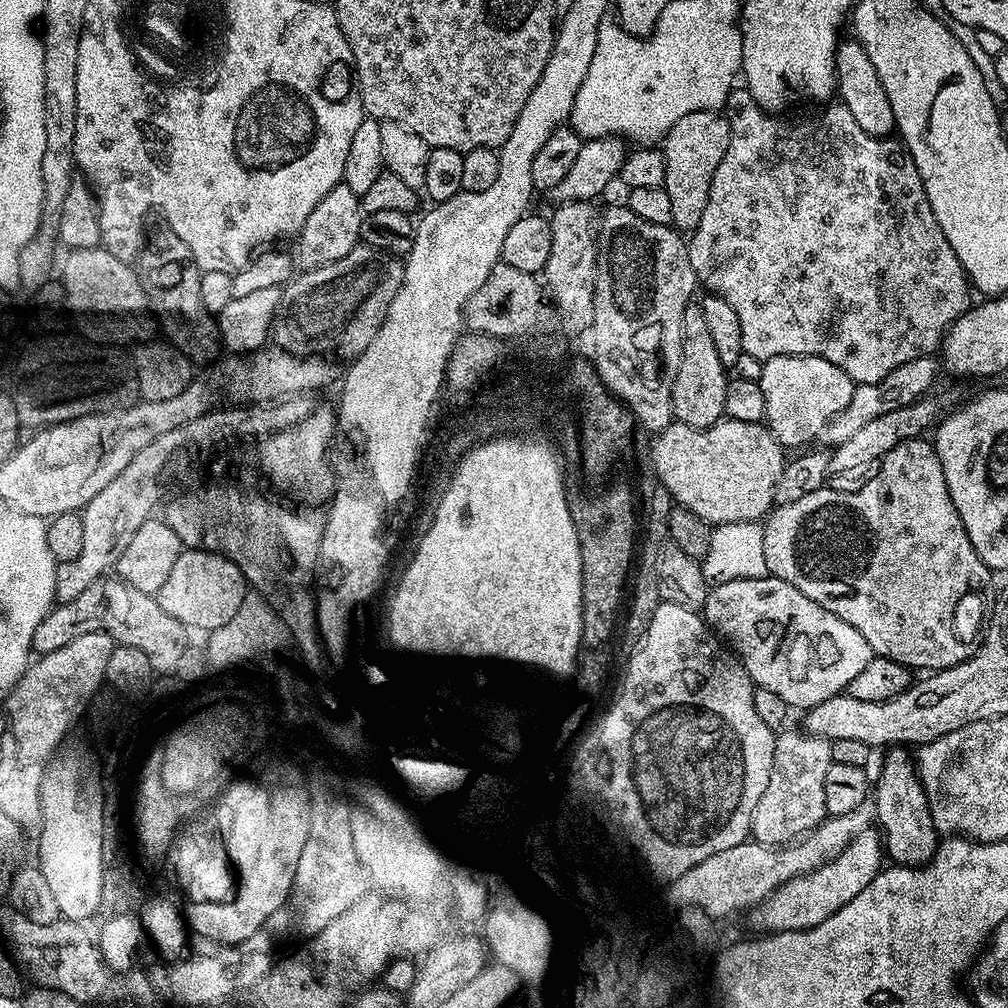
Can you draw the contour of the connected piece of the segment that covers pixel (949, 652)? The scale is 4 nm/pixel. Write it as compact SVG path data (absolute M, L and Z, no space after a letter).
M917 438L894 446L894 450L890 450L883 460L879 461L875 469L877 472L861 488L856 488L853 492L843 492L840 488L823 486L799 499L798 502L777 503L763 521L765 538L763 549L766 566L771 575L777 576L782 582L790 582L790 586L802 590L806 598L818 602L818 606L830 610L830 614L838 614L842 622L850 622L850 626L854 626L858 634L866 638L866 642L871 646L875 655L885 656L913 670L953 668L954 665L961 664L963 660L969 660L971 656L975 656L982 640L982 625L989 619L994 605L993 569L986 567L982 558L978 558L966 534L966 526L950 498L950 490L946 486L946 474L942 474L942 462L938 462L935 447L929 441L927 444L926 441L927 439Z

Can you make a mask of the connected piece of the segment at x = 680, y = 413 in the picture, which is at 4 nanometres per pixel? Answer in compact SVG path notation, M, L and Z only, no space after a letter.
M689 302L684 315L684 357L672 387L672 410L675 419L695 428L709 428L711 424L717 424L725 415L726 386L729 379L729 373L718 354L718 346L714 346L710 326L706 326L706 318L699 303Z

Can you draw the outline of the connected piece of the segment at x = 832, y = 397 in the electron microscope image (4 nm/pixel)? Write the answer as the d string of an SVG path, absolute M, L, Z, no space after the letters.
M775 356L763 361L764 369L760 375L762 395L766 397L766 414L764 420L766 427L774 434L774 438L785 450L803 449L813 442L819 441L822 430L835 418L846 406L850 406L850 400L854 398L856 384L834 362L826 362L826 358L817 356Z

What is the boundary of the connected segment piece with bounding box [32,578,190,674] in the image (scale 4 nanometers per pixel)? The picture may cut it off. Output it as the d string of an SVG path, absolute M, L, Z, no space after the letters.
M101 578L94 582L94 586L86 586L78 598L65 604L57 603L48 616L34 630L32 647L37 653L53 652L66 642L74 642L78 634L87 632L105 632L110 634L117 645L134 646L134 650L142 650L146 658L150 658L153 673L175 673L182 650L186 650L190 643L190 629L178 618L170 618L166 610L162 610L156 596L148 596L142 590L134 590L119 578Z

